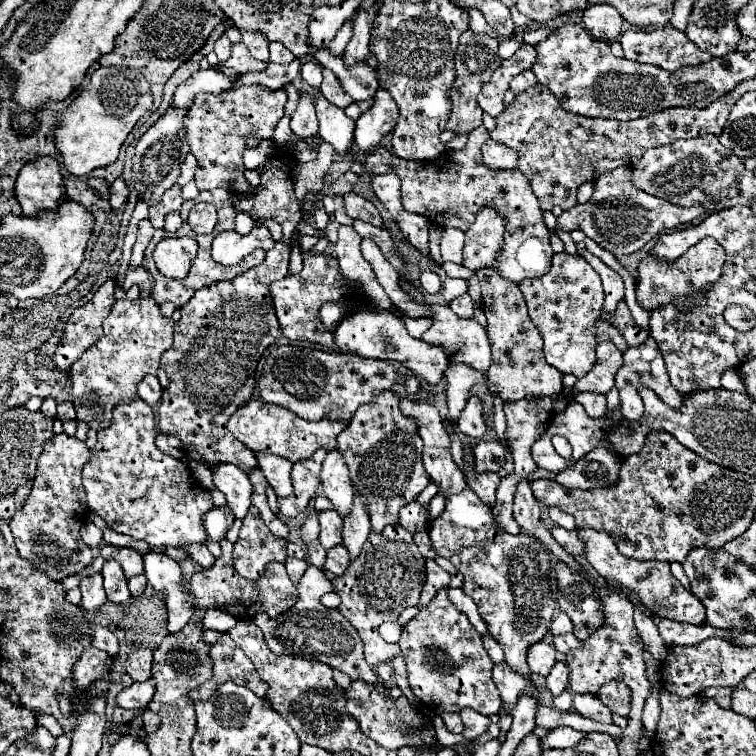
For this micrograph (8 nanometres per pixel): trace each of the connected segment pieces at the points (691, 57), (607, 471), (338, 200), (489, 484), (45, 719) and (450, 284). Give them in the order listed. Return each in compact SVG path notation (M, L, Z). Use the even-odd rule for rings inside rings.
M665 26L665 28L657 28L657 30L645 30L645 28L629 28L621 34L619 38L625 58L627 60L637 60L637 62L645 62L645 64L653 64L659 66L663 70L677 70L683 66L699 66L711 60L709 52L697 50L697 46L693 46L693 42L689 42L689 38L673 28L673 26Z
M593 448L587 456L579 458L569 468L557 474L557 482L565 488L603 488L617 482L621 458L605 448Z
M335 196L335 212L333 212L333 220L337 220L339 224L353 224L353 220L345 214L343 198L341 198L341 196Z
M463 446L463 468L465 468L465 478L467 484L471 486L471 490L489 506L493 506L495 502L495 490L499 486L499 474L497 472L475 472L473 468L475 462L475 454L473 454L473 446Z
M39 714L37 724L39 724L39 726L45 726L47 730L55 730L55 736L61 736L61 734L63 734L63 728L59 726L59 722L57 722L51 714Z
M445 278L443 280L443 296L447 302L457 298L459 294L465 294L467 290L469 290L469 280L463 280L463 278Z

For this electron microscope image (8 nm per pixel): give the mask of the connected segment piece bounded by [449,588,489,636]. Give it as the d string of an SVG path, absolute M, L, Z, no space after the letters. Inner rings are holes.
M449 588L449 598L453 600L453 604L467 614L469 622L479 630L481 636L489 634L489 628L487 628L487 622L481 618L479 610L477 610L477 604L473 602L473 598L469 598L461 588Z

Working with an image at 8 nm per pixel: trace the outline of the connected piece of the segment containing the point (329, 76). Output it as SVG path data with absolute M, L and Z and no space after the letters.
M323 68L321 94L323 94L331 104L335 104L335 106L339 106L339 108L347 108L347 106L353 102L353 100L349 98L349 94L345 94L339 78L337 78L331 70L327 70L327 68Z

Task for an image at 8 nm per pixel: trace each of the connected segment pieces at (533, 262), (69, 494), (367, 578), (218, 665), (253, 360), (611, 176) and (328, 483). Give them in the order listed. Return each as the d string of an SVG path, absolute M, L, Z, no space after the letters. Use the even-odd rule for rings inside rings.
M479 126L475 128L471 134L469 134L469 140L467 140L467 146L459 152L445 152L437 158L436 161L430 162L409 162L409 160L401 160L399 158L399 168L397 168L397 174L403 182L401 186L401 198L403 198L403 208L407 212L415 212L415 214L421 214L425 216L429 222L437 224L437 226L453 226L453 228L459 228L459 230L467 230L477 214L477 210L481 206L493 206L497 210L501 210L501 214L505 214L505 232L504 240L505 244L499 254L499 260L497 260L497 266L493 266L495 270L501 272L501 276L513 280L513 282L521 282L525 278L535 278L535 276L541 276L549 270L551 266L551 244L549 244L549 230L543 222L543 212L539 208L539 202L537 202L537 196L533 193L529 180L524 174L521 174L519 170L503 170L503 172L493 172L489 170L483 160L481 160L481 144L489 140L489 132L485 130L485 126Z
M55 434L49 442L45 442L39 456L35 482L25 508L19 510L9 522L17 552L37 564L39 570L43 570L51 580L63 580L79 574L93 562L93 552L79 534L83 514L87 512L85 488L81 484L81 470L87 460L89 448L85 442L67 434ZM77 518L81 518L81 522Z
M401 524L385 526L381 534L369 534L363 552L349 564L343 576L333 580L335 592L341 598L339 612L359 632L364 644L364 655L369 666L379 666L401 654L399 645L390 644L381 638L377 628L381 622L397 620L401 610L415 606L425 582L425 558L419 554L413 534Z
M221 634L221 638L211 646L209 658L213 662L213 678L205 684L193 690L191 700L205 700L211 698L211 694L217 690L219 684L233 680L235 684L247 686L261 698L265 698L265 682L259 678L253 662L241 652L241 648L229 638L229 634Z
M279 242L265 260L245 274L201 288L181 306L181 320L175 324L175 340L161 356L161 368L169 376L169 386L159 402L159 432L177 436L183 452L207 466L229 462L241 470L257 466L255 454L227 428L229 416L249 402L255 386L255 370L265 348L281 338L281 328L273 314L269 282L289 274L289 246Z
M621 166L617 170L611 170L609 174L601 174L597 182L593 184L593 196L583 206L577 204L569 210L565 210L557 218L555 230L583 230L585 236L593 238L599 246L613 254L633 254L639 248L643 248L647 242L655 240L665 230L673 230L681 224L693 222L695 218L703 216L707 208L703 204L695 206L677 206L669 200L657 198L653 194L647 194L645 190L637 188L631 180L631 168ZM583 218L583 222L581 222Z
M331 450L323 462L321 486L323 486L323 494L333 502L337 514L341 518L347 518L353 508L355 494L353 494L353 486L349 482L349 470L347 470L341 454L337 454L337 450Z

